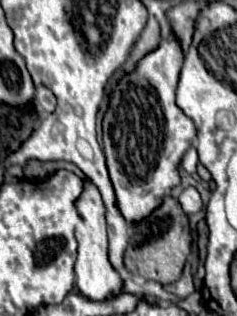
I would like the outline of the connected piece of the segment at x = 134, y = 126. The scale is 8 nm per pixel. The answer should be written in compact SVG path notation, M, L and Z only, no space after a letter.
M169 32L161 38L155 50L137 62L133 72L119 78L109 96L109 108L103 116L103 152L115 188L115 206L127 224L145 220L161 206L163 196L181 184L179 164L197 136L193 120L175 104L181 66L181 42Z

